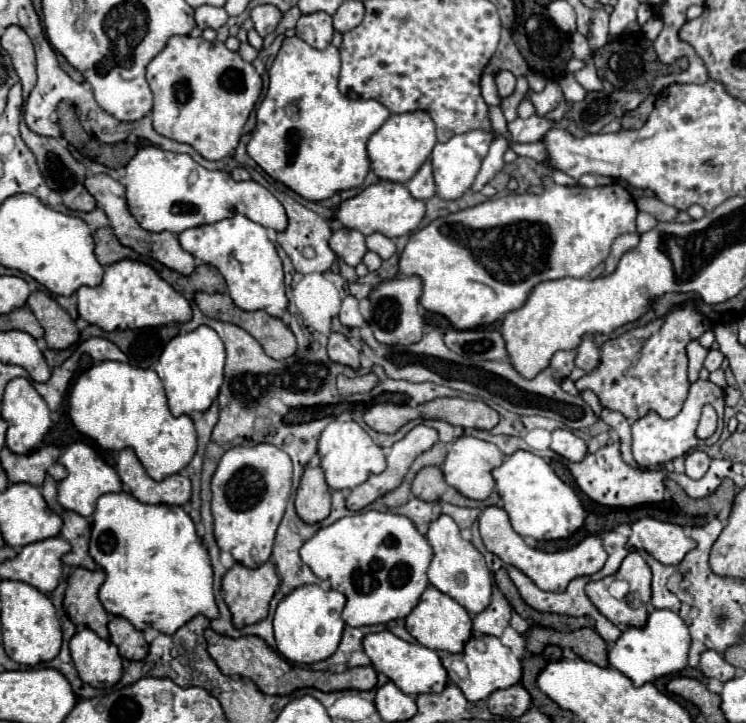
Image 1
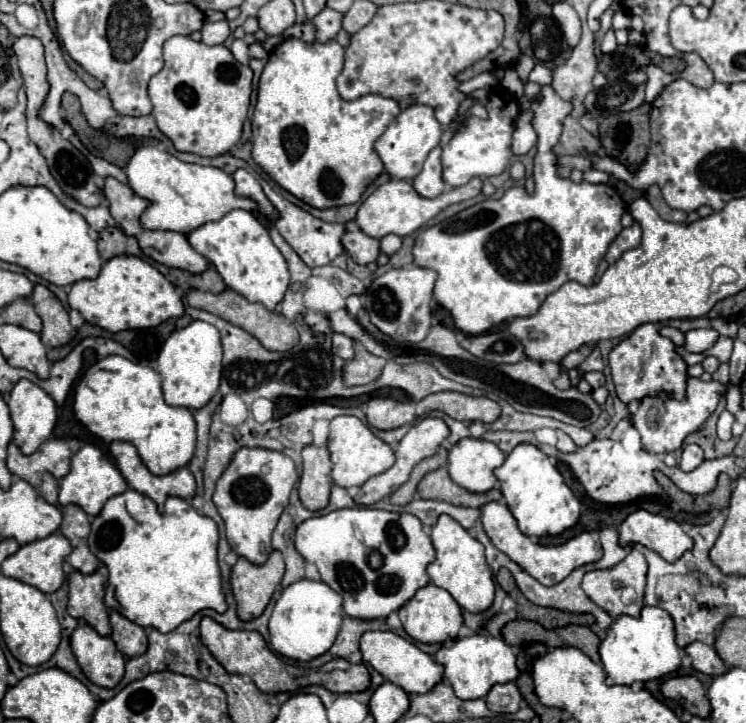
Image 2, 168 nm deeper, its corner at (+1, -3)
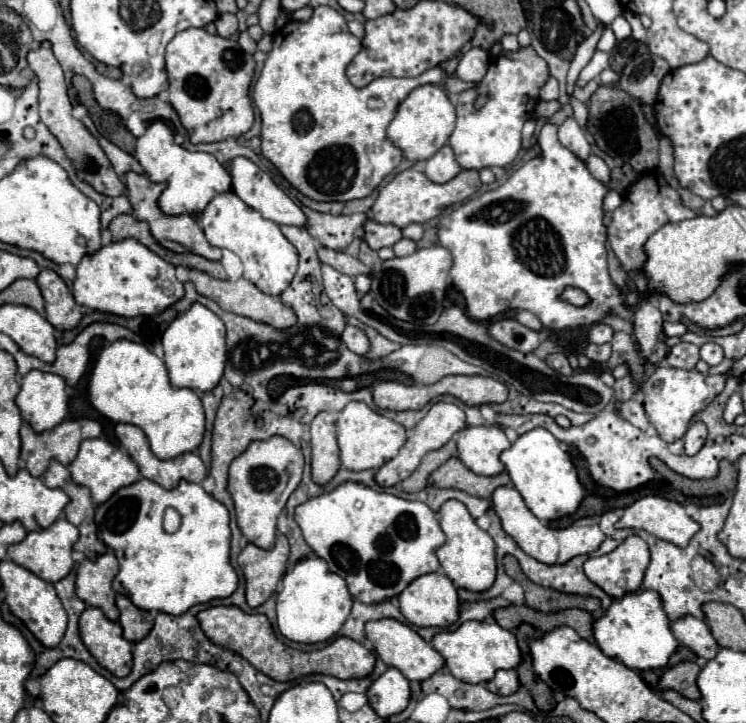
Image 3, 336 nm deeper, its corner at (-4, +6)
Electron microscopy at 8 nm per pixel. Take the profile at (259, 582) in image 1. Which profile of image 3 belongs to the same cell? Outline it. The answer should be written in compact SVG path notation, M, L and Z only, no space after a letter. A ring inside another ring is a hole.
M283 534L277 536L277 542L271 550L257 548L255 544L247 544L241 554L239 562L245 574L245 592L247 604L251 608L261 606L277 588L281 576L285 574L289 558L289 542Z

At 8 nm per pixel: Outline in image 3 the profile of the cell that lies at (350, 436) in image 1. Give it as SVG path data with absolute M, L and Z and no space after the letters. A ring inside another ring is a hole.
M349 402L337 418L337 442L341 448L341 466L353 472L361 472L361 470L377 470L381 468L385 462L389 462L391 458L397 456L399 448L405 444L407 440L407 430L373 412L367 404L363 402Z

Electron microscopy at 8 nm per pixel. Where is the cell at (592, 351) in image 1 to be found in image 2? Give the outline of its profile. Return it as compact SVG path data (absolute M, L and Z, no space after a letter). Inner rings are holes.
M594 347L592 353L584 359L584 363L578 367L582 373L588 373L588 371L602 371L604 369L604 361L602 361L602 355L600 355L600 349Z

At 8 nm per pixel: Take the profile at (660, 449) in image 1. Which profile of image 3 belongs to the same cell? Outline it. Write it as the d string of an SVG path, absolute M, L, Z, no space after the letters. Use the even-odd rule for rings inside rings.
M657 366L655 372L645 380L643 390L641 390L647 418L655 426L657 434L665 442L671 444L683 438L683 434L689 428L691 418L713 402L713 398L725 388L725 382L727 382L725 374L713 376L713 374L701 374L697 370L679 370L671 366Z

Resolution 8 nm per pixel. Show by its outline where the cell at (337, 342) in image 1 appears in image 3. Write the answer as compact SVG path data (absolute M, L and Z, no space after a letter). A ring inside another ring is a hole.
M347 324L347 328L343 330L341 338L343 338L343 342L347 344L347 348L349 348L351 352L359 354L359 356L363 356L363 354L369 350L369 340L367 340L365 332L359 330L359 328L355 328L355 326L349 326L349 324Z

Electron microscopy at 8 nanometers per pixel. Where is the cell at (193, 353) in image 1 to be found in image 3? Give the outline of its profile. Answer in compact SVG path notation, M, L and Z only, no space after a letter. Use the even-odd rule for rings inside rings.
M195 302L183 316L175 318L169 324L161 342L165 350L165 364L169 370L171 386L191 388L195 392L209 392L219 384L227 360L225 326L209 308Z

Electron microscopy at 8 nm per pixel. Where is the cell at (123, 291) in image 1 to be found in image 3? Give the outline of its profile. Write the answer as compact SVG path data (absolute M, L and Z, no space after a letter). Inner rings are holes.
M125 238L123 242L103 246L93 256L85 256L77 266L77 278L73 282L73 296L79 304L125 318L159 314L181 300L183 294L183 282L177 280L175 266L135 238Z

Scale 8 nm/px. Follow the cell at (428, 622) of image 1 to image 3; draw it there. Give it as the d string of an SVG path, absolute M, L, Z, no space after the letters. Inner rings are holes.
M431 572L415 578L401 594L399 594L399 606L401 614L419 628L429 626L445 626L453 624L459 618L459 596L455 584L443 574L443 572Z

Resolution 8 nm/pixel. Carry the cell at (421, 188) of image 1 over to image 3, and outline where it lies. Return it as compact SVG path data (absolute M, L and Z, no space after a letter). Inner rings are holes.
M443 146L433 158L429 158L425 162L425 176L431 180L431 182L437 182L437 184L443 184L443 182L449 182L451 178L455 178L457 174L461 172L459 164L455 162L455 156L453 156L453 150L451 146Z

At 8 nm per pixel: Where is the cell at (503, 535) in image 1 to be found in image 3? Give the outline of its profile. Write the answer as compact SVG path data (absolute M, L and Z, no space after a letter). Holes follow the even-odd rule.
M501 486L501 488L497 488L493 492L493 496L491 496L491 502L493 502L495 514L501 520L501 528L517 542L517 546L525 554L529 554L531 558L535 558L537 562L543 562L543 564L549 564L549 566L563 564L563 562L569 562L575 556L591 554L605 540L605 534L601 532L597 518L589 518L589 516L581 518L573 526L563 528L563 530L555 530L549 524L543 524L541 520L537 520L531 514L531 510L525 506L521 494L513 486Z

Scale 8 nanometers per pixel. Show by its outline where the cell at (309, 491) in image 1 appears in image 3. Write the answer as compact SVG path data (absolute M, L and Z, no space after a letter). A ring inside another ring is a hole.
M319 414L313 422L311 422L311 448L313 448L313 456L311 456L311 478L315 484L327 484L339 470L339 446L337 446L337 438L335 438L335 424L327 424L323 420L325 414Z

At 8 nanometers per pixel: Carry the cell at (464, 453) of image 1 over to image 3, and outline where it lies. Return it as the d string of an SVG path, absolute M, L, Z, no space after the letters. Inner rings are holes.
M467 426L457 434L459 460L479 476L497 476L505 468L499 462L499 454L511 444L497 426Z

